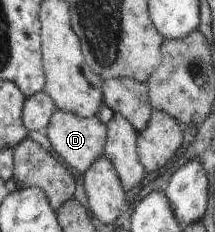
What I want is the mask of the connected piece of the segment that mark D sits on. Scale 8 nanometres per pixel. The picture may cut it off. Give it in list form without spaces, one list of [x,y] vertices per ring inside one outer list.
[[[56,109],[44,134],[48,138],[52,149],[62,158],[62,162],[84,174],[95,160],[104,154],[106,130],[107,126],[96,115],[80,117],[72,112]]]

